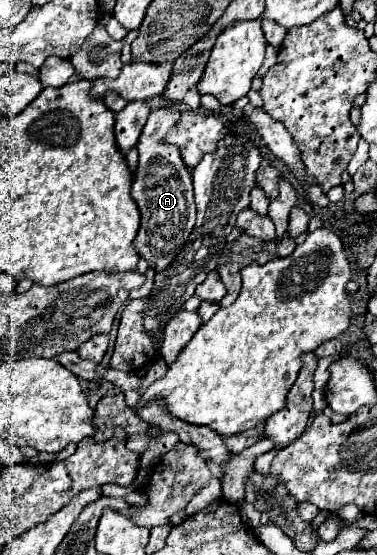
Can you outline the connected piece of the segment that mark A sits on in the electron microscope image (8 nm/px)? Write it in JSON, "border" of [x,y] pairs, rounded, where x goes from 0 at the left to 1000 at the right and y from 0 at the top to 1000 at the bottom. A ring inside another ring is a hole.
{"border":[[[419,193],[398,204],[377,243],[361,258],[366,268],[366,301],[350,330],[350,355],[371,377],[377,398],[371,416],[355,431],[355,449],[371,463],[393,470],[393,477],[424,492],[435,488],[462,463],[488,445],[499,423],[509,420],[520,398],[520,366],[509,341],[509,312],[499,308],[477,265],[440,258],[446,236],[477,218],[477,204],[446,193]]]}

